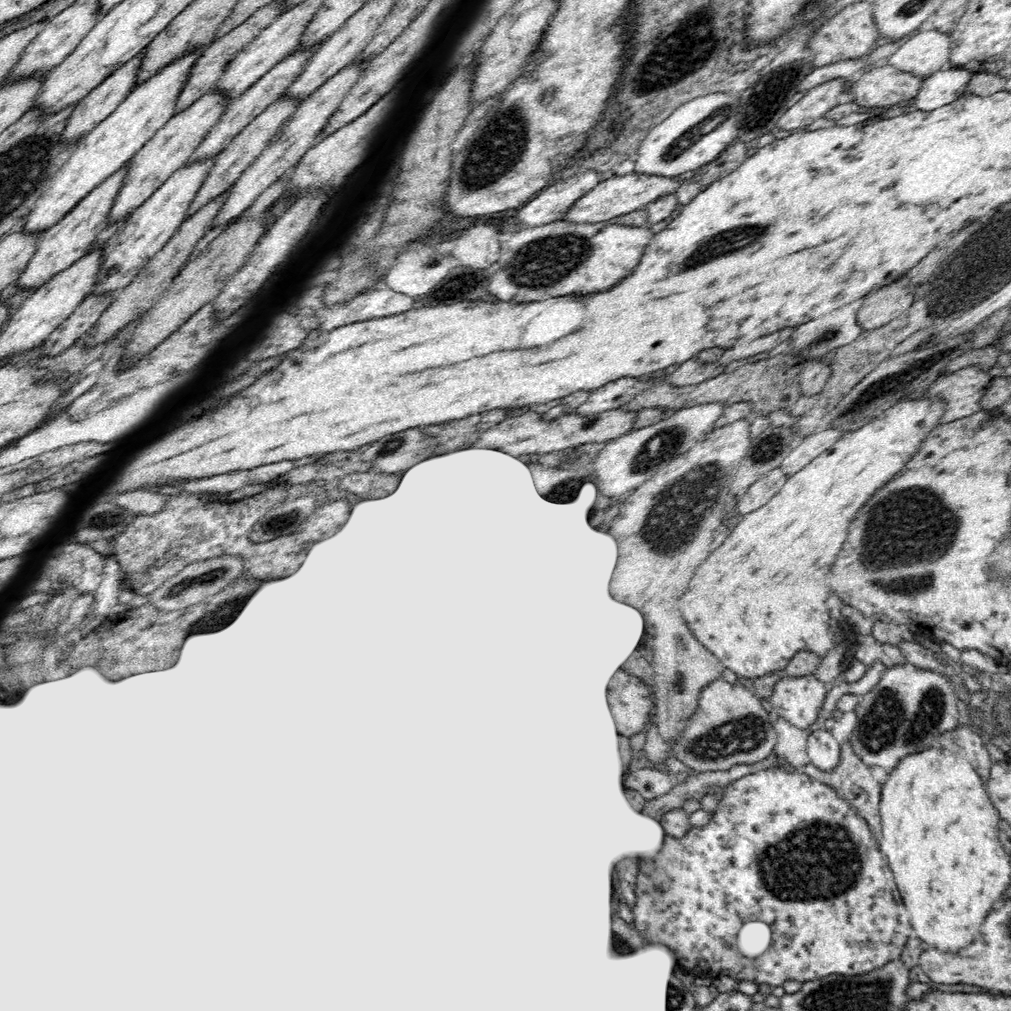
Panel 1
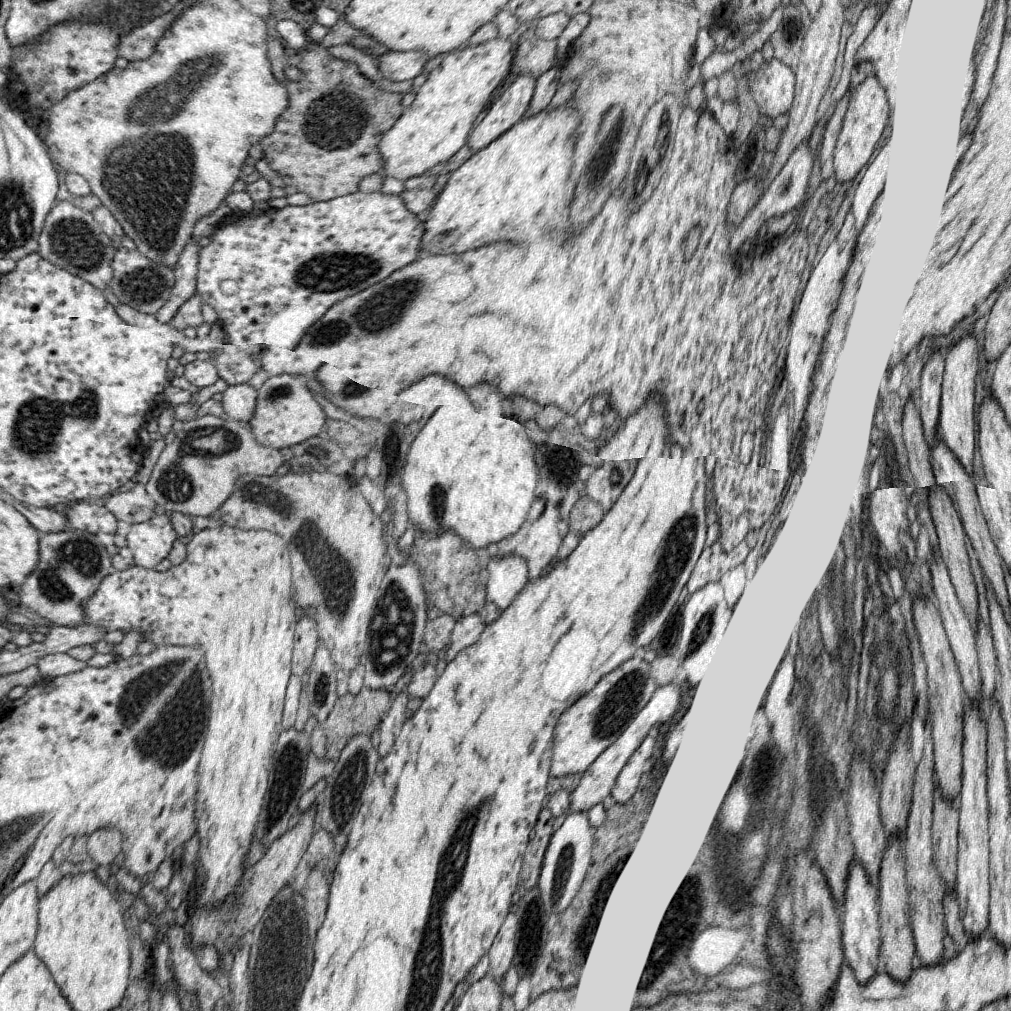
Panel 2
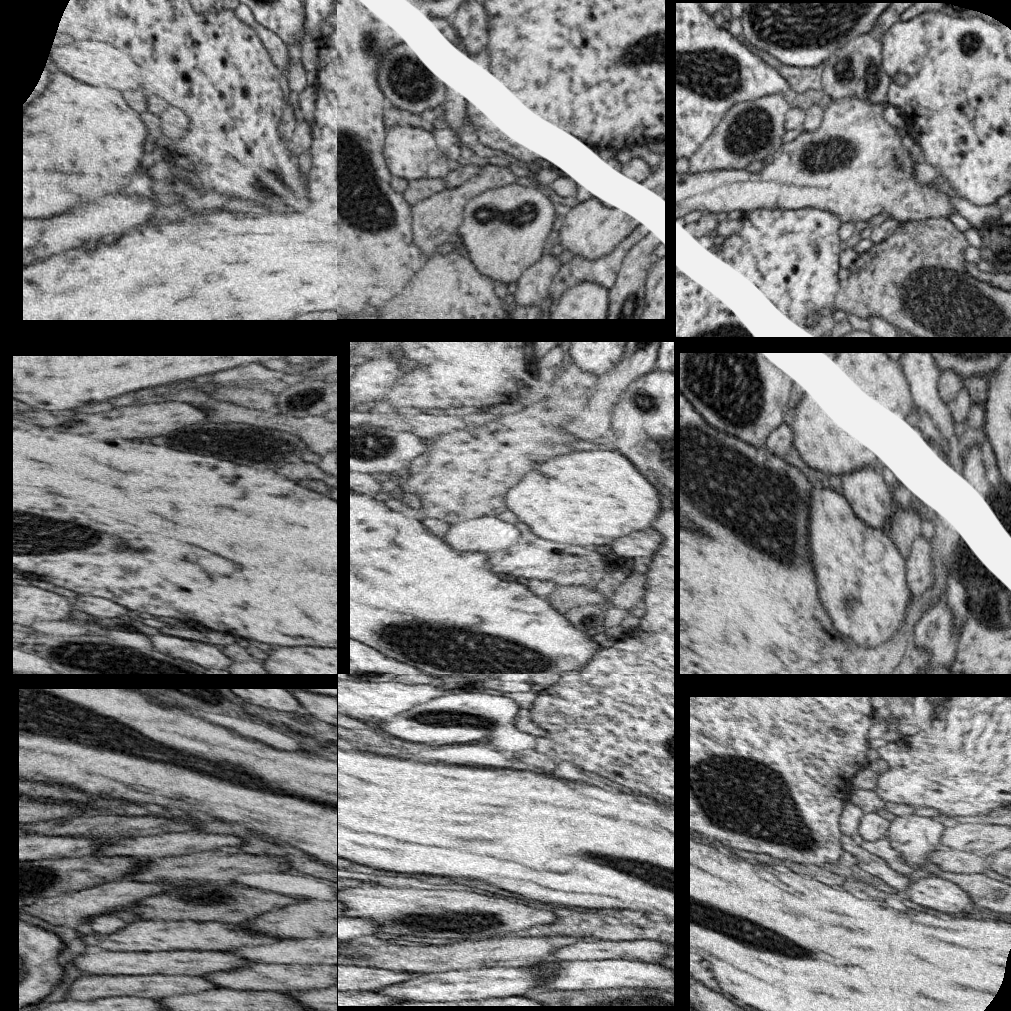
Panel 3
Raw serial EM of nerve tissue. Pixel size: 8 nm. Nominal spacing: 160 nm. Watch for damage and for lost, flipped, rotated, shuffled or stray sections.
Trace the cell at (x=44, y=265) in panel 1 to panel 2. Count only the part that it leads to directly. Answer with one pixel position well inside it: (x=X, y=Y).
(x=1002, y=458)

